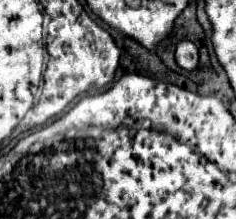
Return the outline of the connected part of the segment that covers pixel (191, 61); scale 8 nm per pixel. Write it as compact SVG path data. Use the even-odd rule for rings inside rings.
M180 41L176 45L176 63L182 67L182 69L196 69L198 65L198 47L192 43L192 41Z

